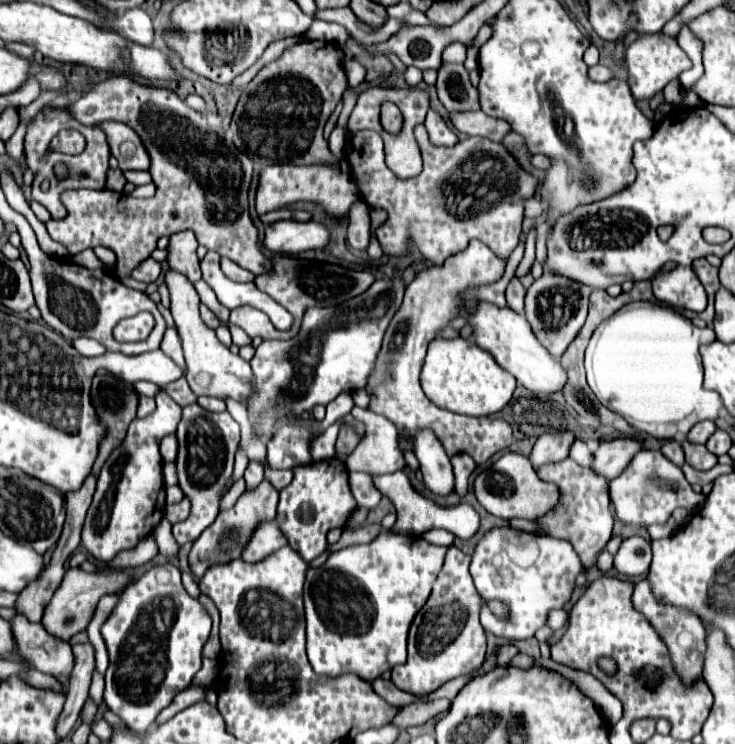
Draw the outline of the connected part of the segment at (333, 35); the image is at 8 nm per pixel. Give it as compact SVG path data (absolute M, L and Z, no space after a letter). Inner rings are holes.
M315 20L309 26L309 32L305 32L305 36L301 36L301 38L303 40L327 40L327 42L335 42L335 44L345 44L347 38L349 38L349 34L339 24Z

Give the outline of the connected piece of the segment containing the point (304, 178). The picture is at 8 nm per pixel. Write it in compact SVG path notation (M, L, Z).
M277 164L277 166L261 168L261 172L259 172L255 210L257 210L257 214L265 214L265 212L285 208L295 202L313 202L313 204L319 204L325 210L325 214L331 216L333 220L341 220L357 198L359 198L359 190L357 190L355 182L347 174L343 174L337 166Z

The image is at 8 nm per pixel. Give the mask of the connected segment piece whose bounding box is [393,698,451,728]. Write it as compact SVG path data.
M439 698L439 700L433 700L433 702L427 702L427 704L409 704L409 706L403 706L399 708L399 714L395 716L393 724L397 724L399 728L409 728L409 726L419 726L419 724L425 724L427 720L439 716L441 712L447 712L451 706L451 700L447 698Z

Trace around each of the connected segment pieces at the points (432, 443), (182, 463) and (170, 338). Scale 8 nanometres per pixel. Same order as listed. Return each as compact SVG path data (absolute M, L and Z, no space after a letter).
M419 432L415 438L415 456L421 464L425 486L439 496L447 496L455 490L453 468L433 432Z
M189 404L183 408L183 418L179 422L179 428L177 428L177 440L179 440L179 454L177 454L177 472L179 472L179 488L183 490L185 496L203 496L203 506L195 506L195 508L201 508L201 514L195 514L195 508L193 508L193 514L191 514L191 520L185 520L185 522L179 522L173 526L173 536L179 544L185 544L189 540L195 540L199 538L199 534L213 524L213 520L217 518L219 514L219 502L221 502L221 490L225 486L225 482L229 480L231 472L233 472L233 456L239 448L239 424L231 418L229 412L221 412L221 414L215 414L215 412L207 412L203 410L199 404Z
M167 328L165 338L161 342L161 350L175 362L181 366L181 370L185 372L185 360L183 360L183 350L181 350L181 340L177 336L175 328Z

